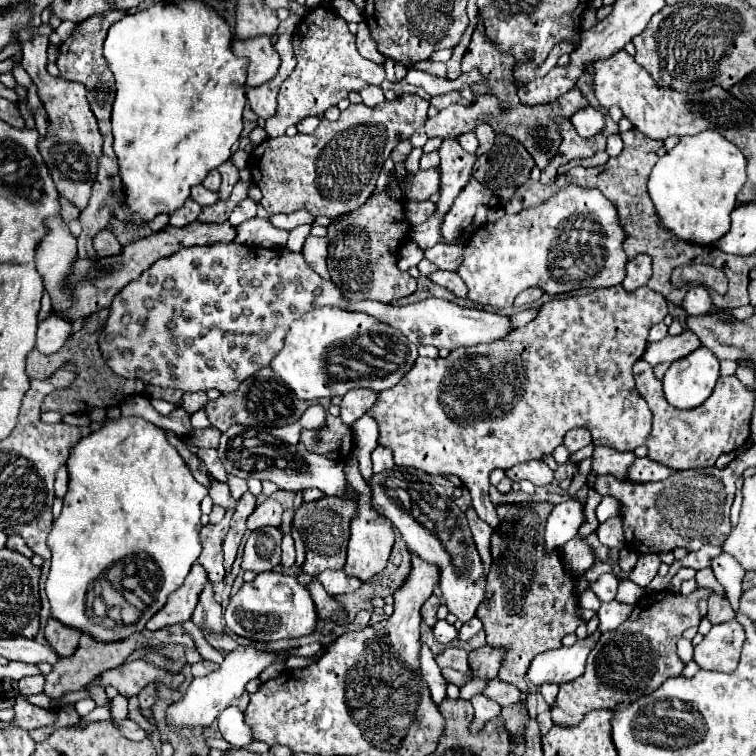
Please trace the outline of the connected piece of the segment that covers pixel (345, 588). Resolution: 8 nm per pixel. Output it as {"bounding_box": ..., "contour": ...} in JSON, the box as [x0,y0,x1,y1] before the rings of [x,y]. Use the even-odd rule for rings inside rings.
{"bounding_box":[318,570,360,596],"contour":[[[326,570],[318,576],[318,580],[322,582],[324,590],[330,594],[330,596],[338,596],[338,594],[348,594],[348,592],[356,592],[360,588],[360,580],[358,578],[352,578],[352,576],[346,576],[342,570]]]}

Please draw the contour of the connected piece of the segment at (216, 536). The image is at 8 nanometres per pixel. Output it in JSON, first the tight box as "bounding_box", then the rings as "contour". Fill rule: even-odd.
{"bounding_box":[198,510,234,582],"contour":[[[226,510],[226,516],[220,524],[208,524],[200,530],[200,542],[202,542],[202,554],[198,562],[206,568],[210,582],[222,582],[224,580],[224,554],[222,554],[222,538],[226,538],[230,530],[230,518],[234,510]]]}

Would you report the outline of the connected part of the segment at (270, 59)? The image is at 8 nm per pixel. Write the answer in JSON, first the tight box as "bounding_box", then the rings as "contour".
{"bounding_box":[234,36,282,86],"contour":[[[258,36],[250,40],[234,40],[234,54],[250,58],[248,66],[248,86],[262,86],[264,82],[272,80],[278,74],[278,68],[282,64],[274,44],[268,36]]]}

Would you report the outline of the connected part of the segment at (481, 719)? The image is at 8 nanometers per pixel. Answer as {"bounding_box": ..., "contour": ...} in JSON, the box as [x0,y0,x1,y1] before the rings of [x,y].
{"bounding_box":[470,694,500,734],"contour":[[[476,694],[474,696],[474,720],[470,724],[470,732],[472,734],[480,734],[482,726],[486,722],[490,722],[492,718],[500,716],[500,708],[496,702],[490,702],[490,698],[486,698],[484,694]]]}

